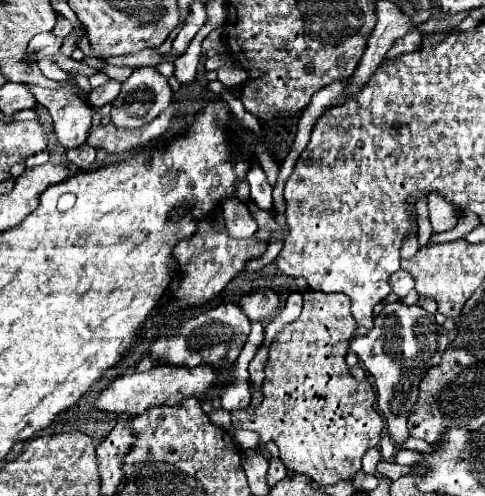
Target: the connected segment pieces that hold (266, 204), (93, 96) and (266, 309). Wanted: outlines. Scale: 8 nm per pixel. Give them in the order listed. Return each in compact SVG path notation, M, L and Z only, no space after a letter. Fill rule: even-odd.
M251 156L253 164L249 166L249 174L247 174L247 180L251 184L251 198L255 200L255 204L261 208L261 210L271 210L273 208L273 198L271 198L271 190L273 186L269 184L261 164L257 162L255 156Z
M109 80L107 84L103 84L99 88L93 88L91 94L87 96L89 104L93 104L93 108L101 108L107 102L113 102L117 98L117 94L119 94L119 88L121 88L121 84L115 82L115 80Z
M257 288L255 292L243 294L241 308L249 320L263 320L279 308L279 296L273 290Z

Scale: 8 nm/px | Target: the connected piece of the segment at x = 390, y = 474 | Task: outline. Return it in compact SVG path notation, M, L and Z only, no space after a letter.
M379 462L379 466L377 466L377 472L379 474L383 474L385 478L389 478L389 480L397 480L397 478L401 478L403 474L411 474L413 472L413 466L402 466L399 464L395 464L395 462Z

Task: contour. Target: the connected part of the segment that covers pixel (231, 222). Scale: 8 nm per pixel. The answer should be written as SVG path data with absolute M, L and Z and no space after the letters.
M229 196L229 200L223 200L221 212L231 238L251 238L255 234L257 222L249 214L247 204L241 202L237 196Z

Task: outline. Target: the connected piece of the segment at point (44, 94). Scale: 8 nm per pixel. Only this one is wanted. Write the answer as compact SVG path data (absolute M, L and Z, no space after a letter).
M29 84L29 90L33 92L33 98L37 100L37 104L49 110L55 124L57 142L63 148L83 146L87 132L91 128L91 118L95 110L85 100L81 100L71 86L49 90L49 88Z

